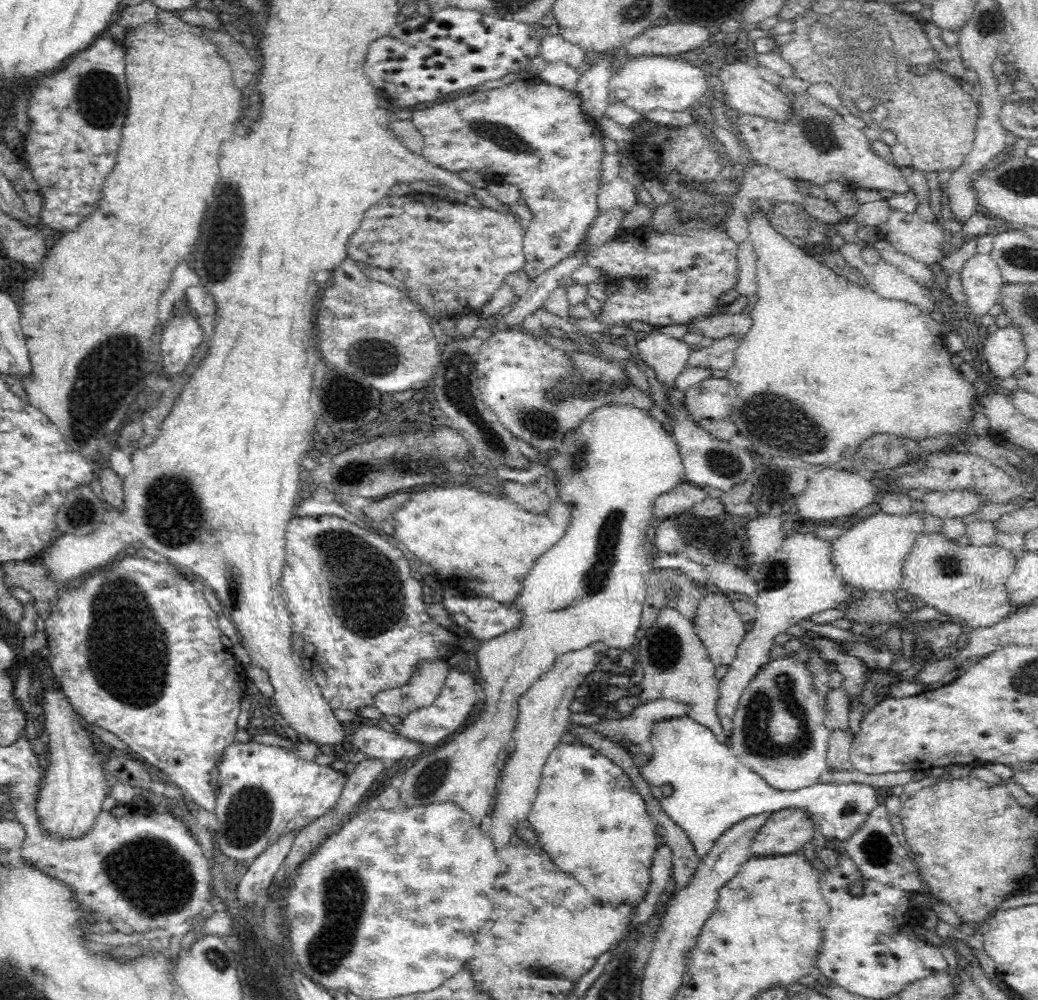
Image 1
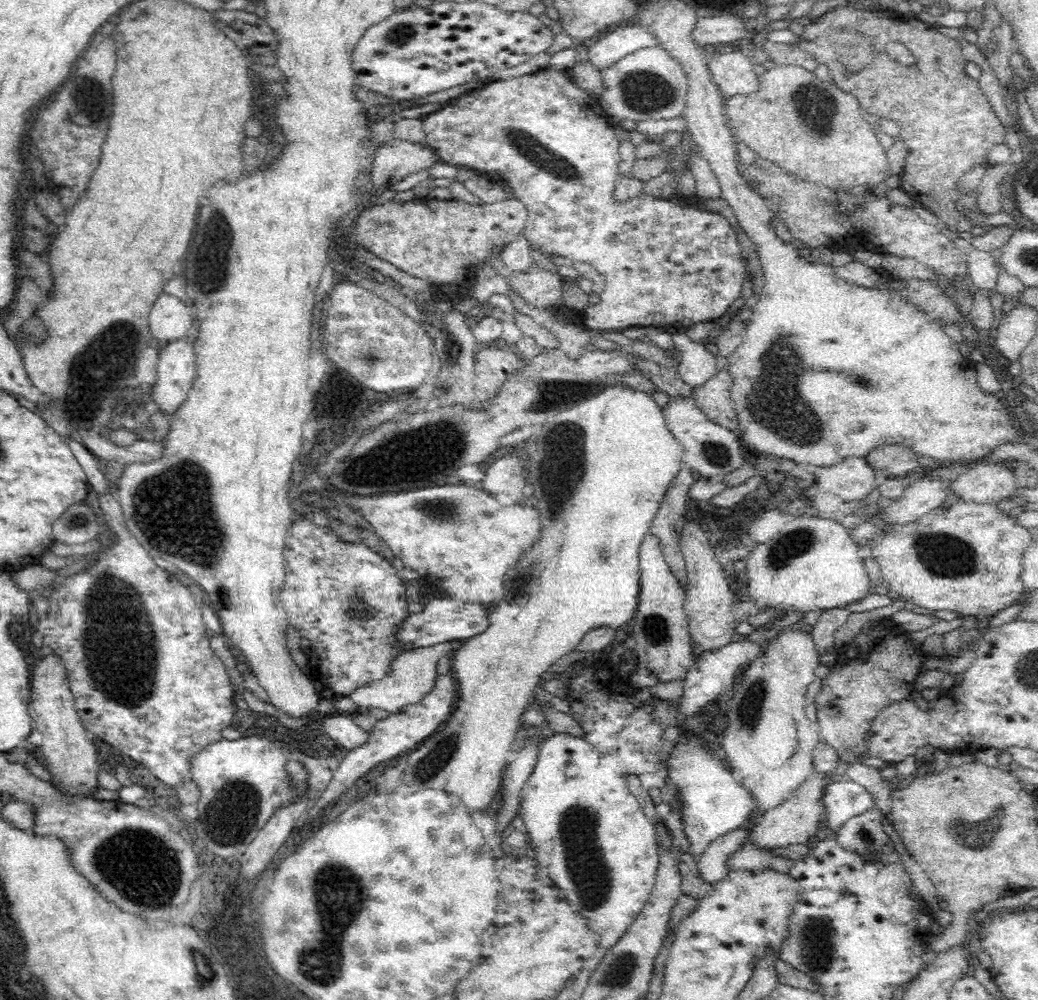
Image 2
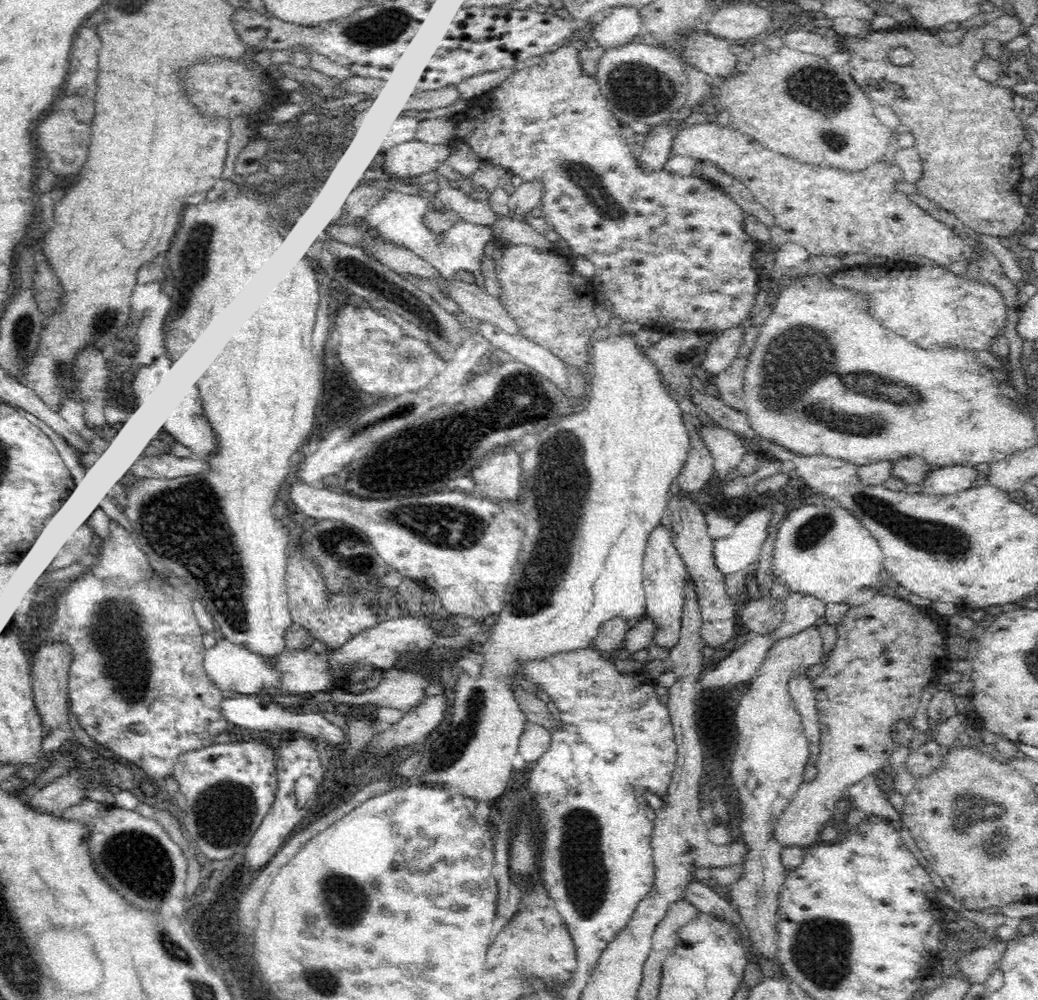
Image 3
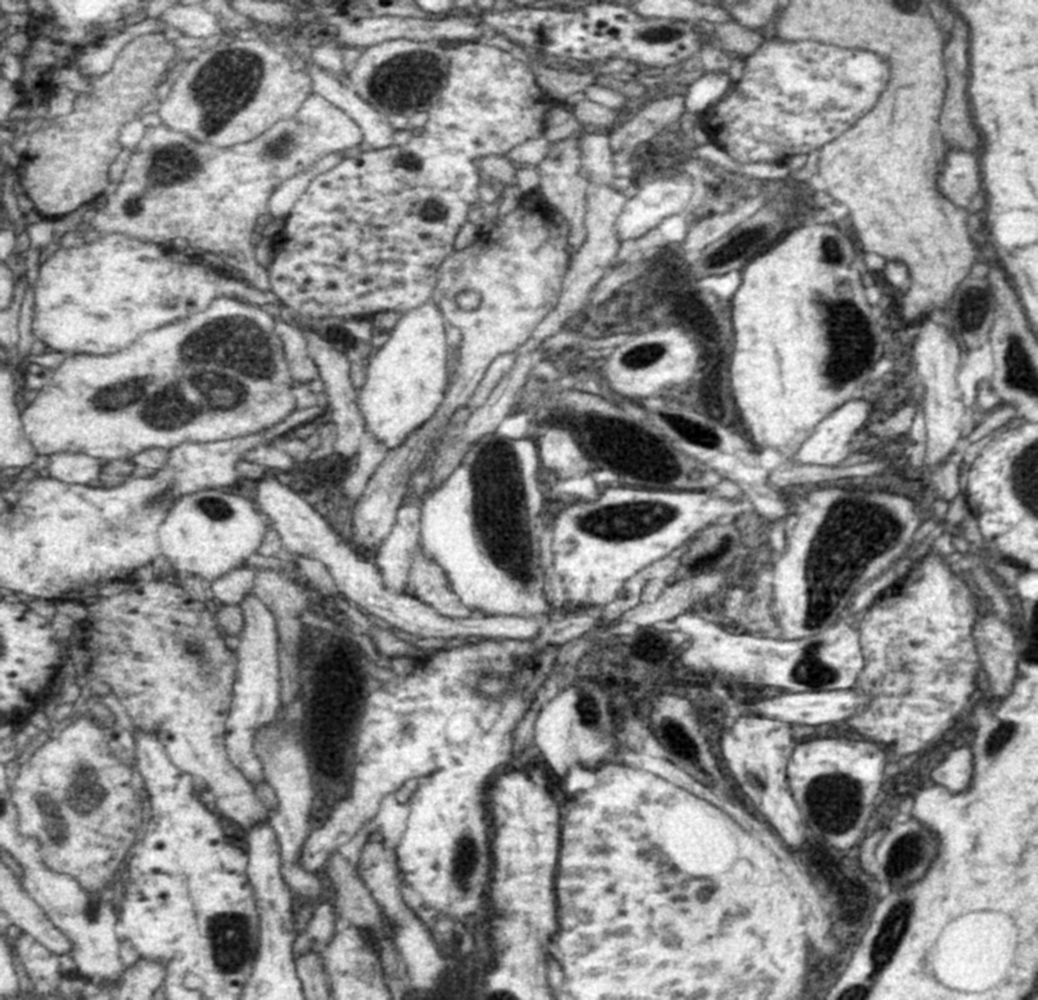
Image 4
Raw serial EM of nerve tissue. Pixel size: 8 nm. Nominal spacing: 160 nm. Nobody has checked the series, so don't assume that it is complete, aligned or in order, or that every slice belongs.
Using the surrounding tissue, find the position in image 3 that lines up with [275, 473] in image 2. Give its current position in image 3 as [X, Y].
[283, 479]

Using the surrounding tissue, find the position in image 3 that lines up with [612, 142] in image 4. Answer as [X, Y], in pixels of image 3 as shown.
[434, 148]

